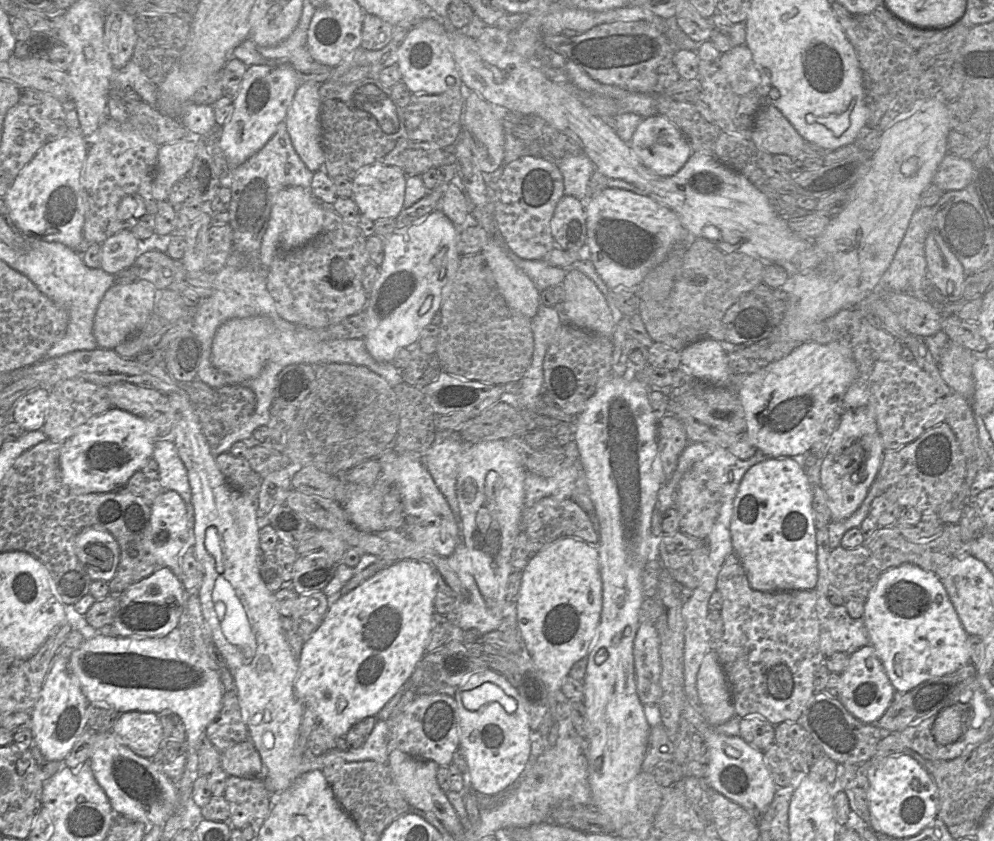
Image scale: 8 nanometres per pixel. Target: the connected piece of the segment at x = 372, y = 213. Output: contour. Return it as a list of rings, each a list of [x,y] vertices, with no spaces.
[[[372,164],[361,169],[352,179],[353,200],[360,213],[372,221],[396,219],[404,209],[406,179],[396,166]]]

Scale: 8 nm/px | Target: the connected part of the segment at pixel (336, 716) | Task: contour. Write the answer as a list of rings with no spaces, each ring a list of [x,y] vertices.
[[[403,559],[379,570],[330,604],[320,625],[303,643],[295,691],[302,704],[314,709],[319,723],[333,737],[344,737],[358,721],[376,716],[409,681],[426,653],[437,589],[438,575],[430,564]]]

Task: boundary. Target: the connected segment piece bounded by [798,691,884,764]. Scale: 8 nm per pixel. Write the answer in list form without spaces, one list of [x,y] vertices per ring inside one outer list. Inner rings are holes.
[[[824,691],[815,692],[807,708],[799,718],[798,722],[809,733],[814,743],[838,764],[863,764],[868,762],[875,753],[879,741],[884,736],[884,731],[876,724],[866,724],[855,718],[842,704],[838,698],[832,698]]]

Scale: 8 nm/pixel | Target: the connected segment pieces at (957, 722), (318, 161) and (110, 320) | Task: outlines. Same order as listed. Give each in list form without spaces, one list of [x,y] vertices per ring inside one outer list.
[[[954,703],[936,715],[932,731],[938,744],[948,745],[963,734],[964,728],[964,712],[960,703]]]
[[[300,83],[285,118],[295,151],[313,173],[324,166],[319,85]]]
[[[144,280],[114,283],[105,292],[95,313],[93,333],[98,347],[114,349],[130,335],[140,330],[154,309],[157,292],[151,283]]]

